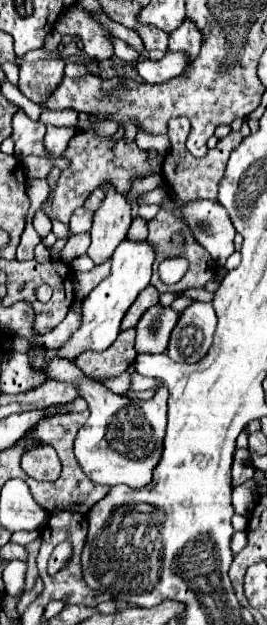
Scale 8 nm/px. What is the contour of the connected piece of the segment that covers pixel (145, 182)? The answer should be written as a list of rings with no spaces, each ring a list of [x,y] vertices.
[[[156,173],[156,175],[150,175],[150,177],[142,177],[142,179],[136,179],[134,183],[132,183],[132,189],[126,193],[126,197],[129,200],[132,209],[131,215],[132,219],[138,216],[139,206],[136,203],[136,199],[138,195],[144,193],[144,191],[150,191],[150,189],[156,189],[156,185],[162,181],[162,177]]]

